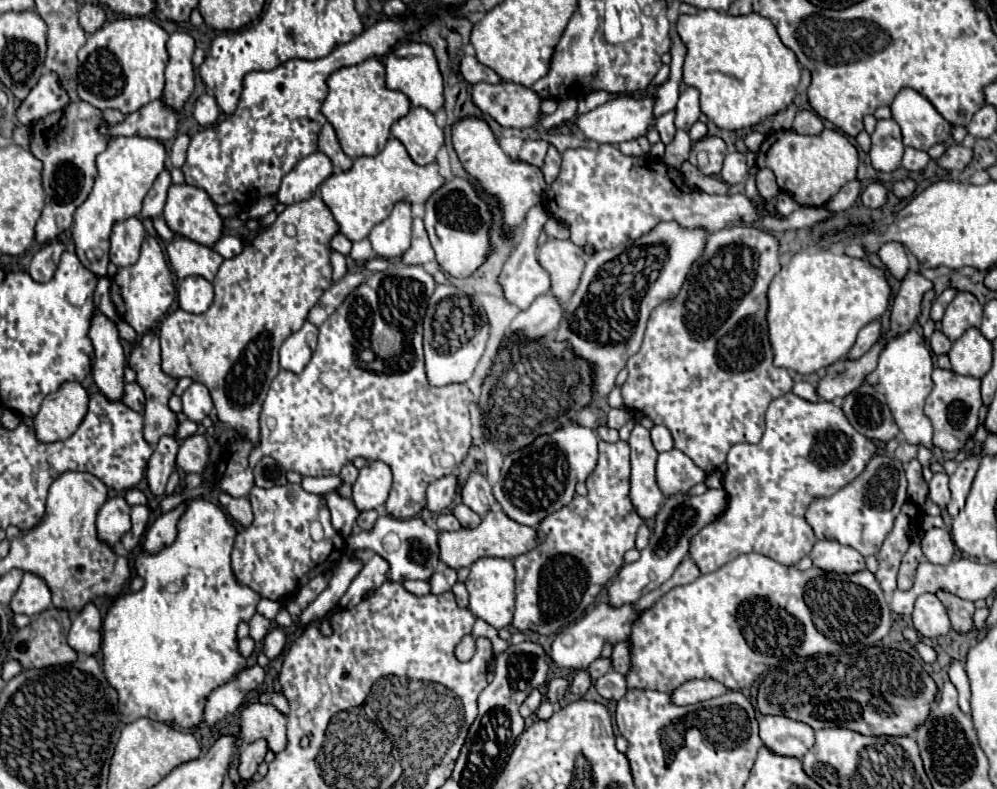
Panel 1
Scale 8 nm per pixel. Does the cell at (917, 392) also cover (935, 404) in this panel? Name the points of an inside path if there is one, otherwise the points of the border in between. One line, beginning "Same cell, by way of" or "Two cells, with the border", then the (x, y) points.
Two cells, with the border (935, 366), (931, 374), (934, 386), (924, 403), (925, 414), (930, 418), (932, 424), (932, 441), (935, 450)

